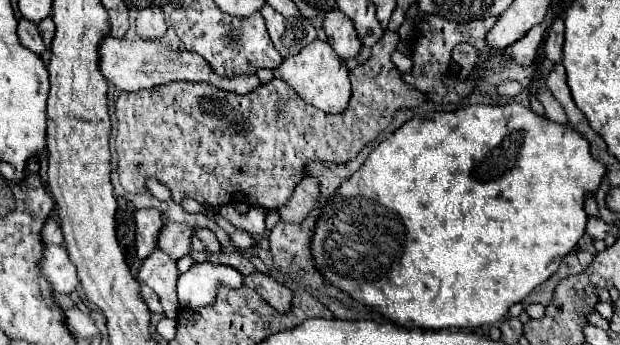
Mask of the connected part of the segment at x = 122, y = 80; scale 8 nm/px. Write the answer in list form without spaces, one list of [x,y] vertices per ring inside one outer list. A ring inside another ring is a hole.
[[[109,36],[103,40],[99,54],[101,54],[101,72],[105,74],[105,78],[125,92],[137,92],[143,88],[155,88],[159,84],[169,84],[175,80],[187,80],[187,82],[207,82],[207,84],[215,84],[221,90],[247,94],[261,84],[255,74],[223,78],[215,74],[211,66],[207,66],[207,62],[199,54],[187,52],[187,50],[173,50],[169,44],[161,44],[153,40],[131,42],[131,40],[119,40]]]

